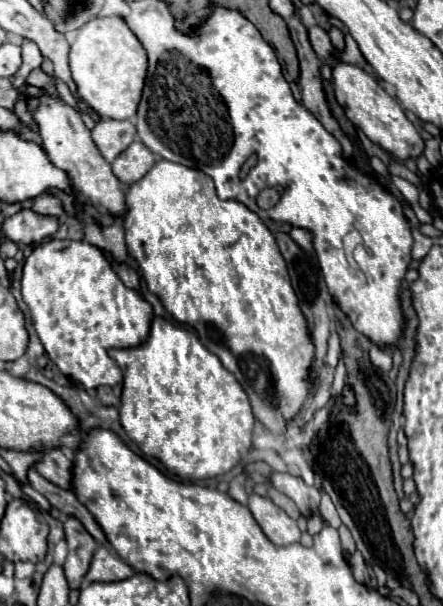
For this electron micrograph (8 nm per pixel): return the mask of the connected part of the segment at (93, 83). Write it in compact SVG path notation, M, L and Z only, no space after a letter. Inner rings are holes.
M97 17L85 23L71 45L69 69L81 99L103 119L135 117L147 73L147 55L121 17Z

